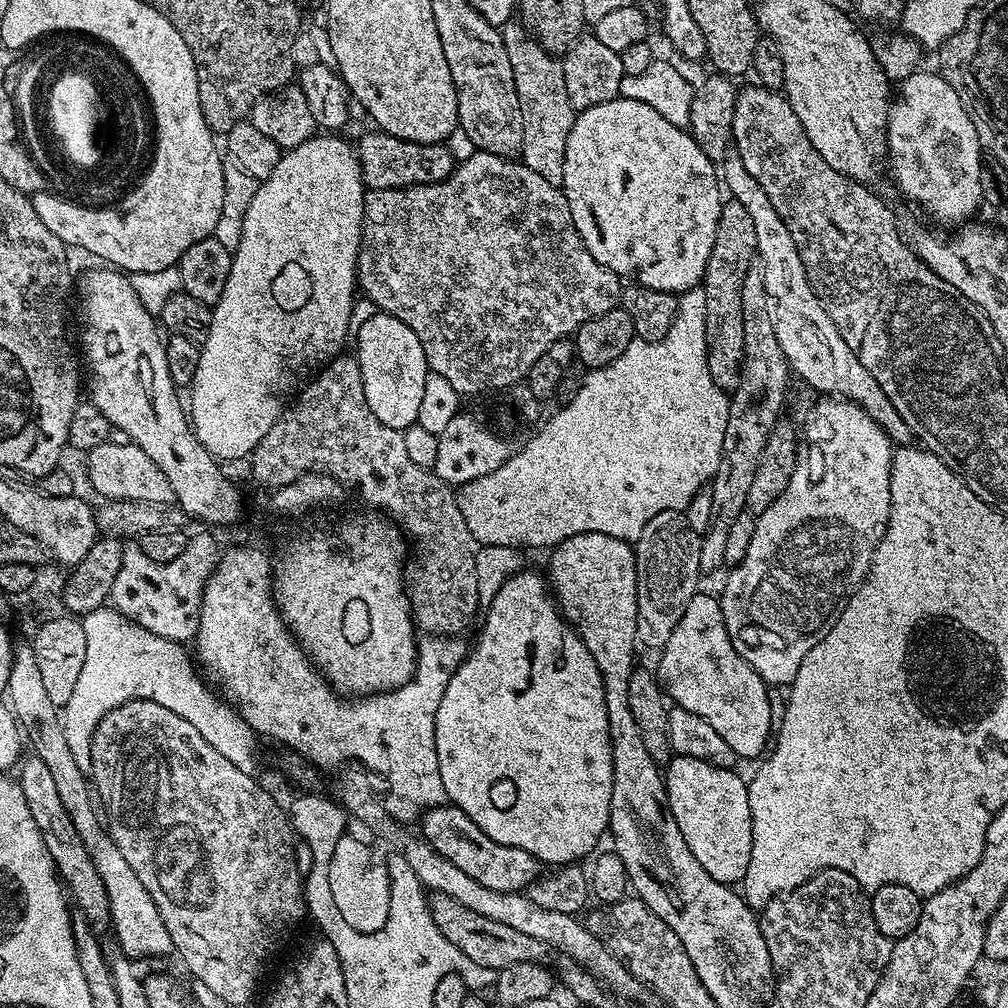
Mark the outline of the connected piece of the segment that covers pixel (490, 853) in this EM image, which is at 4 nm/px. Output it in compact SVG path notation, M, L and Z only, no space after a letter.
M455 806L430 808L418 821L419 835L442 858L454 862L462 874L474 878L474 882L482 882L486 890L499 892L524 892L542 875L541 861L526 850L518 850L518 846L502 846L502 842L494 842L490 834L482 834L474 822Z

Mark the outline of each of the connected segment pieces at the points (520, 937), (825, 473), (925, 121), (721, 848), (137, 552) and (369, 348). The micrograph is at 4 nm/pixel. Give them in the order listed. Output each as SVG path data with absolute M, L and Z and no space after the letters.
M433 892L427 899L434 926L442 930L442 938L450 942L453 950L457 953L460 951L470 963L477 964L480 968L499 970L518 962L544 962L549 959L548 944L538 942L538 938L529 938L527 934L505 926L502 922L494 922L494 918L482 918L482 914L474 914L474 910L462 906L462 902L441 892Z
M839 398L817 400L820 401L813 406L804 432L802 428L802 436L803 439L805 436L820 451L820 477L816 481L812 481L811 474L804 469L804 466L798 466L794 470L786 490L782 490L782 494L778 494L778 498L774 502L770 502L770 506L766 506L763 514L756 517L754 538L750 538L750 546L746 549L746 558L742 558L740 565L727 573L729 576L724 580L724 589L718 592L722 618L726 622L726 630L734 650L769 686L791 685L794 674L798 674L798 666L802 666L802 658L806 658L806 654L810 654L810 650L814 650L814 646L818 646L818 642L827 634L830 626L834 626L834 622L840 617L840 612L844 608L845 602L848 601L848 597L864 583L868 575L868 568L872 565L872 556L876 553L876 547L884 536L890 518L890 506L892 505L890 470L892 469L894 451L892 440L884 433L882 426L878 426L878 422L874 422L874 418L870 418L870 414L866 414L866 410L862 410L852 401Z
M917 70L899 81L898 88L900 93L897 96L895 93L888 109L886 129L886 168L892 171L892 180L897 190L940 224L959 226L971 221L975 217L972 215L982 208L982 149L974 122L964 109L962 98L958 98L954 86L950 86L950 82L946 82L943 74L936 70Z
M673 755L663 773L664 789L668 805L690 846L690 854L698 858L702 870L718 882L736 886L743 881L746 866L750 866L752 845L752 819L750 798L745 777L730 768L710 766L710 762L698 762L698 758Z
M208 532L192 534L182 554L171 562L156 562L142 553L134 538L123 543L122 561L114 578L109 601L116 611L144 629L168 640L188 642L195 639L205 584L219 564L222 548Z
M377 310L355 334L354 342L354 355L362 370L362 390L366 390L366 406L370 406L374 418L378 418L382 426L401 430L415 425L430 371L418 334L414 334L406 322Z

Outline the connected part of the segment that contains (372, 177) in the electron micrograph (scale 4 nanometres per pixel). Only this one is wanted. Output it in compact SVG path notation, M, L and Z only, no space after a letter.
M371 130L360 141L355 141L354 151L360 161L360 174L369 189L409 188L415 184L438 184L451 174L454 161L447 143L419 144L394 138L379 130Z

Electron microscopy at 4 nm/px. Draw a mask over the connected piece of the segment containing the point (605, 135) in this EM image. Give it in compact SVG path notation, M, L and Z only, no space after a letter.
M617 98L610 102L602 102L602 106L590 106L577 115L574 126L570 130L570 138L566 138L566 154L562 166L564 183L562 191L570 206L570 214L574 218L574 226L584 239L586 250L594 254L594 258L602 266L606 266L621 278L641 284L654 290L666 290L677 294L688 292L703 281L706 262L710 262L710 250L714 250L714 234L718 230L718 214L722 203L722 180L718 175L717 165L706 154L702 154L702 146L694 142L692 133L674 126L674 122L666 122L658 110L646 106L646 102Z

